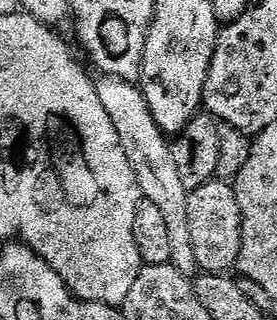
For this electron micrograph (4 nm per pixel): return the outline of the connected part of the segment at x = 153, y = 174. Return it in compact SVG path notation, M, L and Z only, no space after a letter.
M99 87L97 99L101 99L101 107L105 107L105 115L109 115L121 139L121 147L131 160L135 177L139 180L140 194L146 201L153 203L153 207L161 207L161 216L169 227L169 240L173 247L171 264L185 276L194 278L200 272L200 267L193 249L193 235L189 235L189 207L187 206L189 191L185 183L181 183L181 175L177 175L177 167L173 167L168 138L163 130L157 127L149 111L149 103L143 98L142 88L119 88L123 89Z

